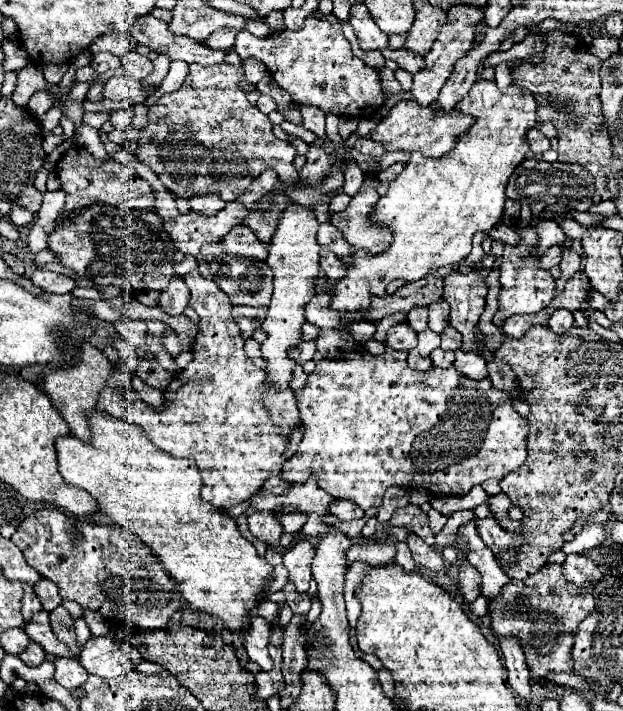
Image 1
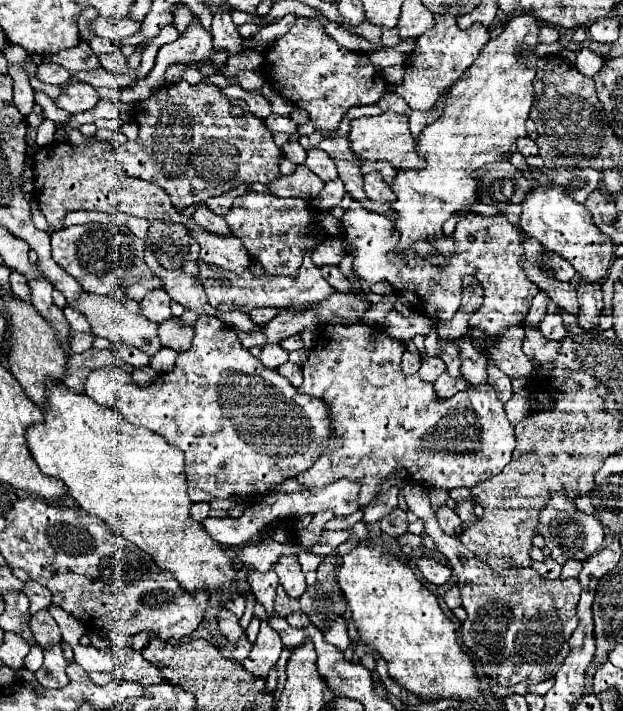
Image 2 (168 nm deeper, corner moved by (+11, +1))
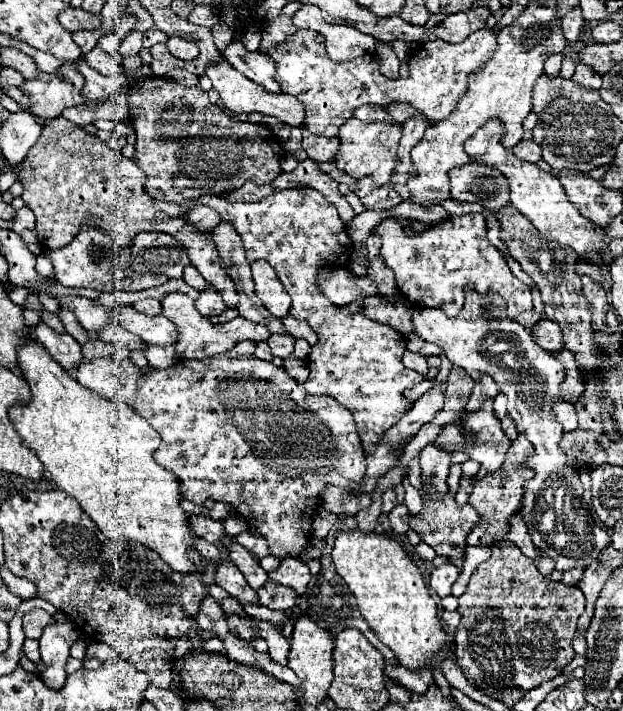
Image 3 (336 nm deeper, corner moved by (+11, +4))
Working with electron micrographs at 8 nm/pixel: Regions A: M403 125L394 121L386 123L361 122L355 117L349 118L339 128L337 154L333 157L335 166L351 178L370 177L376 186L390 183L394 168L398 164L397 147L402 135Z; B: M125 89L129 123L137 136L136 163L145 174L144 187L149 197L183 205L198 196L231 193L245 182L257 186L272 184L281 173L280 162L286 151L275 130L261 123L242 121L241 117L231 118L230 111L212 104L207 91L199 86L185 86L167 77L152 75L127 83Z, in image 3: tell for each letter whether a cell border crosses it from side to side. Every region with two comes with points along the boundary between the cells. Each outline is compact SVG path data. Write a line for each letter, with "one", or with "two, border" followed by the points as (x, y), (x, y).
A: one
B: one

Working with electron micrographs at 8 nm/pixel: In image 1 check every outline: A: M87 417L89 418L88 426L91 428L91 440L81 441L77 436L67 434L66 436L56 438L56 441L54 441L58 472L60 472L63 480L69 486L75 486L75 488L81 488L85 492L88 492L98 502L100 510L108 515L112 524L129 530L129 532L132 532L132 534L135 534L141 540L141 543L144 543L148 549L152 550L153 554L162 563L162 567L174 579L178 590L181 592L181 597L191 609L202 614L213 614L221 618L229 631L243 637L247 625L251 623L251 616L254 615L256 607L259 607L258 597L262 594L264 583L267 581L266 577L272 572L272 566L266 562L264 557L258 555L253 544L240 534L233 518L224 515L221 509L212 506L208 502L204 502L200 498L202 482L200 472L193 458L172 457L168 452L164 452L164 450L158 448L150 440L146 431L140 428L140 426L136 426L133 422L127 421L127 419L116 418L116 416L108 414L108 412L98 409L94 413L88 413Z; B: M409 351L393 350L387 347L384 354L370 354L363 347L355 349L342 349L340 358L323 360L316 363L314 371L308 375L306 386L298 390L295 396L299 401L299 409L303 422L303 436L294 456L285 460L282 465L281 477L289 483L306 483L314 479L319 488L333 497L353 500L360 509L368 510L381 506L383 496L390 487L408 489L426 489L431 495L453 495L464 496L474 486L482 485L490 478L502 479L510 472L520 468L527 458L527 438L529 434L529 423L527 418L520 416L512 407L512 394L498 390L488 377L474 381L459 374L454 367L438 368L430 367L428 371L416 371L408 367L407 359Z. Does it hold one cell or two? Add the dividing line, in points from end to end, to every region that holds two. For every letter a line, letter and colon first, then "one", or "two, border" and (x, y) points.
A: one
B: one

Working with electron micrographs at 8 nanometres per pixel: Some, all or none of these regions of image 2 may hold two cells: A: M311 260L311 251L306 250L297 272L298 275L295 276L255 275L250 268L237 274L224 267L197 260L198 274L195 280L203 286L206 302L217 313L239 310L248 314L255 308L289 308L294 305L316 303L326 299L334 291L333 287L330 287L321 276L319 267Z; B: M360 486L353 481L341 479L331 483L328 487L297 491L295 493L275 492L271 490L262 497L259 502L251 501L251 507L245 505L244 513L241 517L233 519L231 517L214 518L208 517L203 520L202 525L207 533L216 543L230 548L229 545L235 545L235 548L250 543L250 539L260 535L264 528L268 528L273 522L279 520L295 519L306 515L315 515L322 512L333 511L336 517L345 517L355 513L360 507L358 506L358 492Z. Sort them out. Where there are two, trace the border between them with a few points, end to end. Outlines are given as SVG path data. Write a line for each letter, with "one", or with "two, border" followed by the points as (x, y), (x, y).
A: one
B: one

